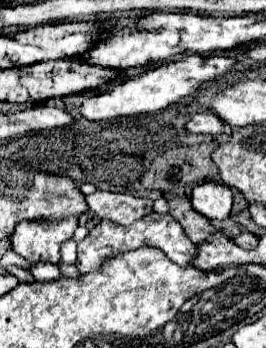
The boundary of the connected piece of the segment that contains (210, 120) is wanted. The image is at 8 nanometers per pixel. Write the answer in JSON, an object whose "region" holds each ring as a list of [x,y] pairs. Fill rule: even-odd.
{"region":[[[202,111],[202,113],[192,115],[186,127],[190,133],[206,133],[206,135],[222,135],[222,133],[230,131],[230,127],[226,127],[226,123],[210,111]]]}

